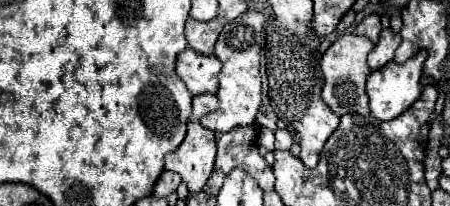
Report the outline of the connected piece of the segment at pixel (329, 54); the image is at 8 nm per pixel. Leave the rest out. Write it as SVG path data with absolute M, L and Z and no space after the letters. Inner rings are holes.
M344 34L324 52L324 56L322 56L322 74L324 74L322 98L338 116L344 116L348 112L354 112L360 116L370 116L370 106L368 106L368 96L364 92L364 84L370 74L366 58L372 52L372 48L374 48L374 44L362 36Z

